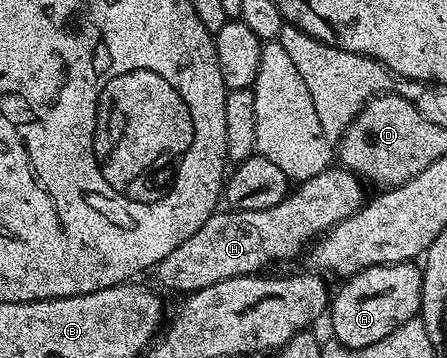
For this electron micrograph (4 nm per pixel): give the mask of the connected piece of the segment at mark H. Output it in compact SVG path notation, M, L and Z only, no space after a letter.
M329 166L322 174L299 181L284 200L278 202L278 206L270 206L270 210L217 210L178 250L170 250L170 254L156 264L156 280L168 292L187 294L214 286L214 282L226 278L263 273L267 264L276 264L279 260L292 260L321 234L364 207L363 187L360 177L347 168Z

